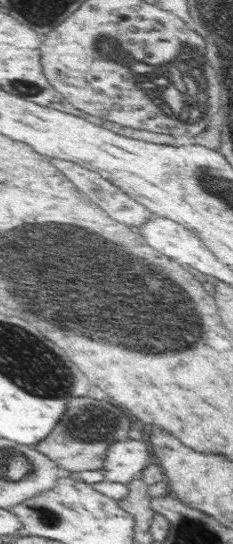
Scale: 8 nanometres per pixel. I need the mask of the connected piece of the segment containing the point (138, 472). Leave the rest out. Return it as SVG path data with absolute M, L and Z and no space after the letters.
M140 440L114 442L106 449L102 474L110 482L127 484L141 477L143 470L150 465L148 446Z

